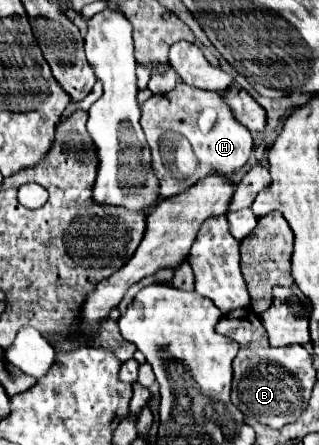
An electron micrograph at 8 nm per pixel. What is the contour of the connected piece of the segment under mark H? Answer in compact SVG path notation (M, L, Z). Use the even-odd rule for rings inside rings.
M179 81L177 87L173 91L169 91L167 95L153 95L151 99L147 99L147 105L141 107L141 127L145 131L147 143L151 147L153 157L157 159L157 163L163 163L159 147L161 147L161 135L165 131L173 131L173 133L187 137L199 159L197 171L185 179L169 175L169 169L167 171L153 169L159 179L159 197L161 199L175 197L175 195L183 193L187 187L199 183L201 179L205 179L209 175L231 177L231 173L235 173L235 169L241 169L247 163L251 149L253 149L253 137L251 137L249 129L243 127L231 115L231 109L227 107L227 103L223 101L223 97L219 93L203 91L197 87L191 87L183 81Z

